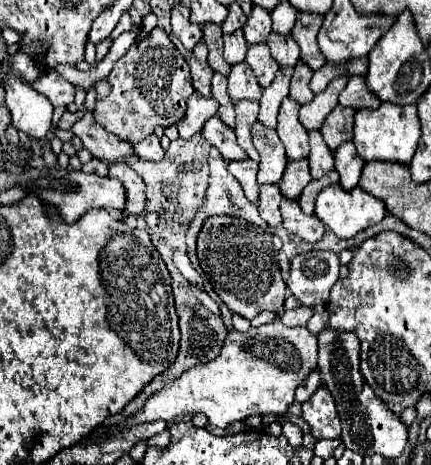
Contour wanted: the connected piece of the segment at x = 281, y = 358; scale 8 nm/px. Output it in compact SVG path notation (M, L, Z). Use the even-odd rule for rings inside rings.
M279 319L269 323L269 325L261 325L261 327L251 327L247 333L239 333L237 329L231 329L221 353L207 365L197 365L191 367L191 371L179 375L179 379L175 379L175 383L171 383L171 387L163 387L161 391L153 393L147 403L133 415L129 415L125 421L121 421L119 425L111 425L111 427L99 427L95 429L89 437L81 439L79 445L85 443L101 443L103 439L113 437L115 433L121 433L125 429L131 429L135 425L141 423L151 423L151 421L165 421L165 423L173 423L175 419L187 417L189 415L205 415L207 421L211 425L217 425L221 429L225 429L227 425L231 425L233 421L243 421L251 415L283 415L287 413L287 407L293 403L295 399L295 387L299 383L303 383L303 379L307 377L307 373L317 365L317 337L311 335L307 331L307 327L287 327L283 325Z

